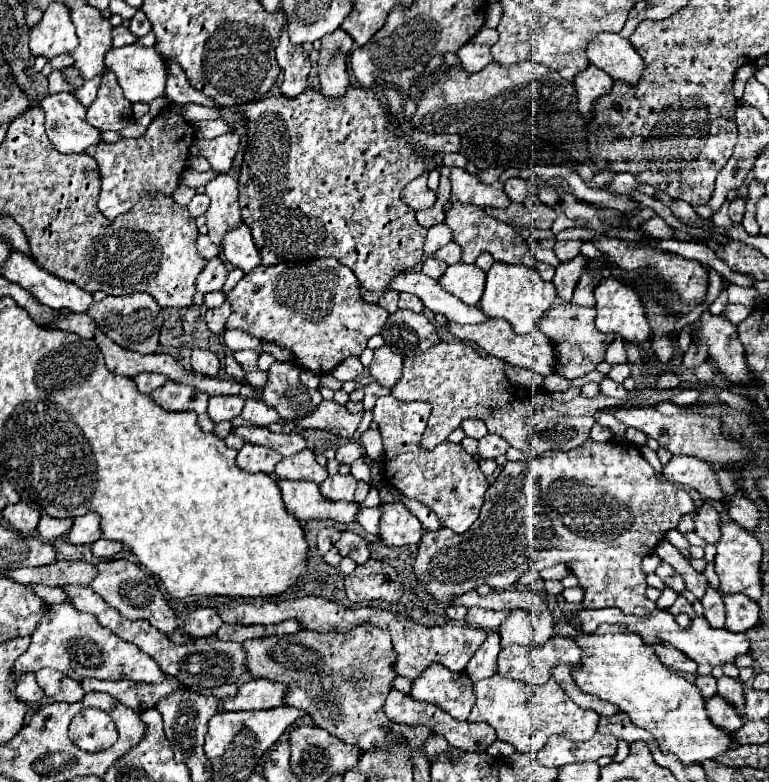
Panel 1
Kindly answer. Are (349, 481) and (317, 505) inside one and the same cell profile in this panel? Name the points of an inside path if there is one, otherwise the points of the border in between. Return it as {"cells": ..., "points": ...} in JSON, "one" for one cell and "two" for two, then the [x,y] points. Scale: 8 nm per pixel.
{"cells":"two","points":[[319,484],[319,488],[321,494],[323,495],[323,498],[329,499],[333,502],[354,501]]}

